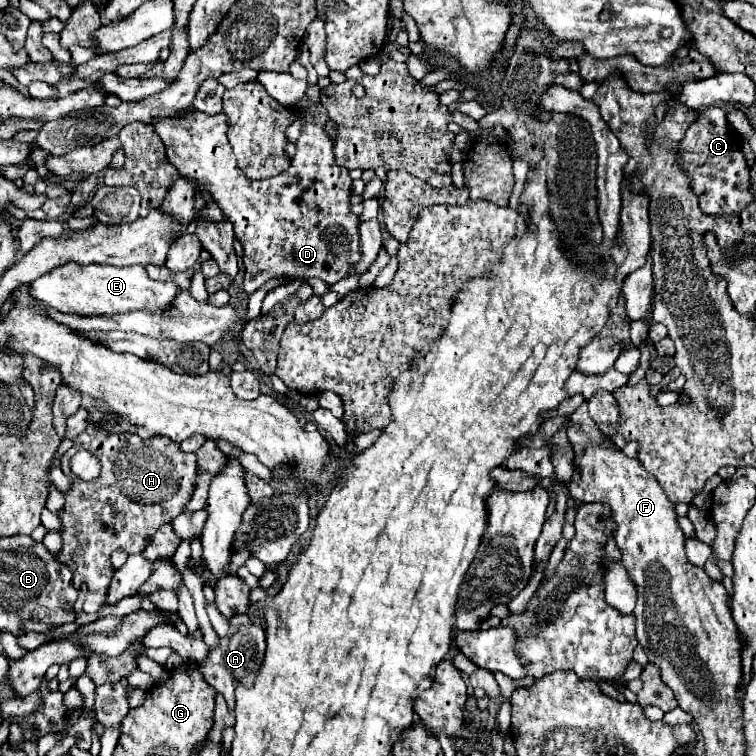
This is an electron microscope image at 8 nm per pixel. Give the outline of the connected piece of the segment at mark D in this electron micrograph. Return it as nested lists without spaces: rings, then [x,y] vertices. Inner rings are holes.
[[[184,110],[182,114],[176,114],[168,120],[156,120],[156,132],[166,144],[166,154],[172,166],[178,168],[180,176],[194,180],[202,186],[206,186],[214,200],[220,204],[222,212],[232,220],[234,234],[244,246],[244,290],[248,294],[254,294],[260,290],[268,280],[274,278],[290,278],[290,280],[308,280],[312,276],[318,276],[326,284],[334,284],[340,280],[340,274],[346,272],[346,264],[358,264],[360,254],[360,218],[350,212],[350,190],[352,190],[352,178],[348,168],[340,168],[336,164],[334,156],[334,142],[326,136],[324,124],[328,120],[324,110],[296,110],[300,118],[308,118],[308,124],[300,132],[300,138],[296,140],[296,156],[292,158],[292,166],[284,170],[284,174],[278,174],[269,180],[252,180],[238,168],[236,158],[232,154],[232,146],[228,144],[228,116],[216,114],[208,116],[198,110]]]

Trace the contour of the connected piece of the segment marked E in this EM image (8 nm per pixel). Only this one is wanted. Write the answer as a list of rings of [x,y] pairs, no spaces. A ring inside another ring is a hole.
[[[62,264],[52,272],[46,272],[30,284],[30,294],[64,312],[64,314],[100,314],[114,316],[118,312],[168,312],[176,294],[180,292],[176,282],[152,280],[144,266],[110,266],[110,264]]]

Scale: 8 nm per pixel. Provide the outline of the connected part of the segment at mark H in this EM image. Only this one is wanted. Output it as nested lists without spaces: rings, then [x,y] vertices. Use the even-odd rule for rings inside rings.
[[[88,426],[62,456],[62,470],[72,482],[66,492],[66,504],[62,512],[58,512],[62,520],[60,536],[64,544],[64,564],[72,568],[72,584],[76,588],[80,588],[82,580],[90,580],[84,612],[98,612],[114,570],[110,554],[120,546],[130,554],[142,552],[148,546],[150,534],[184,512],[184,504],[190,500],[196,482],[196,456],[182,452],[180,444],[168,436],[154,436],[150,440],[142,440],[134,434],[108,436]],[[82,448],[96,454],[102,462],[102,472],[92,482],[78,478],[70,470],[70,458]]]

